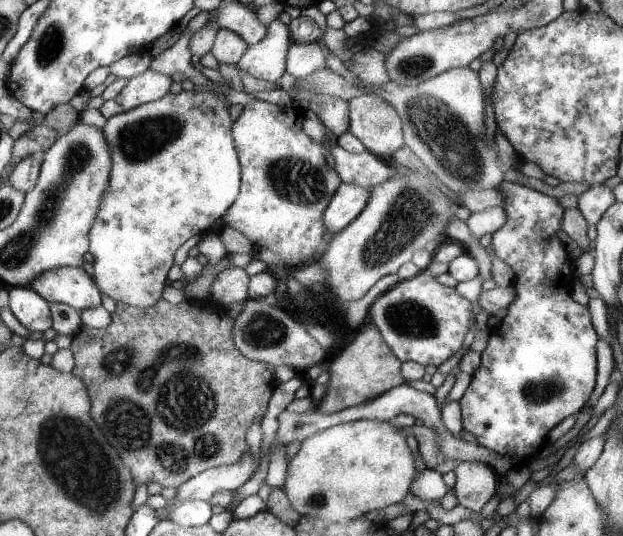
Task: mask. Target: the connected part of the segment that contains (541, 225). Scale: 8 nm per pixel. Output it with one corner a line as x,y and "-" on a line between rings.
511,181
501,182
494,189
502,195
507,219
492,234
490,245
494,254
515,274
515,297
508,305
506,316
490,333
488,345
481,353
480,368
471,376
471,383
458,402
464,430
476,436
478,446
505,457
532,458
545,444
546,434
566,416
578,412
590,398
596,386
598,336
588,308
580,306
570,296
568,282
575,270
556,234
563,227
565,214
558,199

